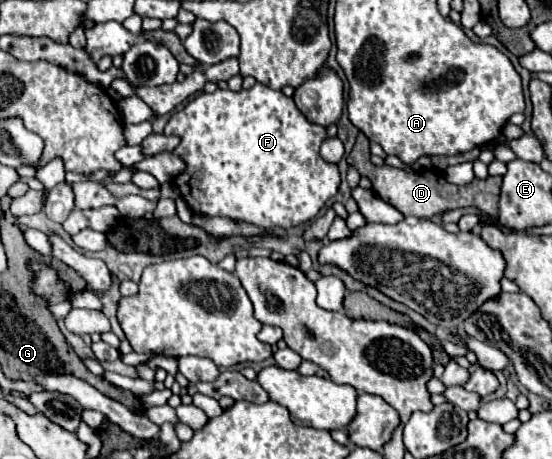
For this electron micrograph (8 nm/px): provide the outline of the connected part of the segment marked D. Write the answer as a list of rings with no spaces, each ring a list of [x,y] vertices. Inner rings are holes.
[[[359,133],[353,151],[347,157],[347,163],[353,165],[361,175],[369,177],[373,183],[373,191],[389,205],[393,205],[395,209],[399,209],[405,217],[413,215],[419,219],[429,219],[433,215],[443,215],[445,211],[451,209],[465,209],[465,207],[475,207],[481,209],[483,213],[487,213],[493,221],[497,219],[495,213],[495,201],[499,203],[499,193],[501,193],[501,177],[487,177],[481,181],[475,179],[469,185],[451,185],[441,173],[435,171],[417,171],[417,173],[407,173],[403,169],[395,169],[395,167],[375,167],[369,161],[369,139]],[[479,189],[481,189],[481,199],[479,199]]]

